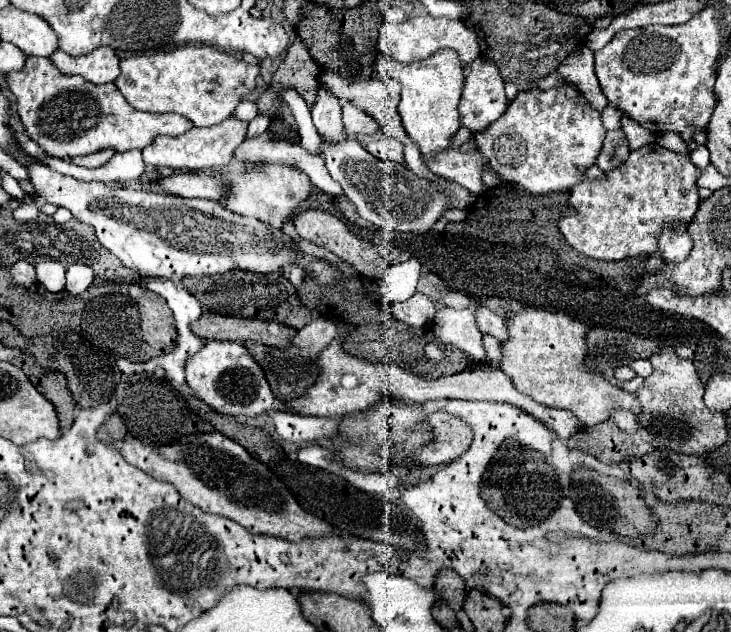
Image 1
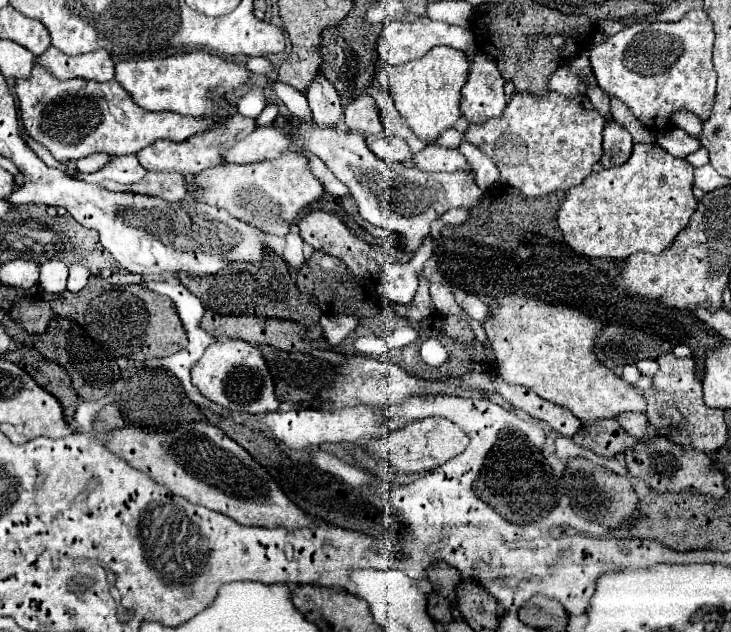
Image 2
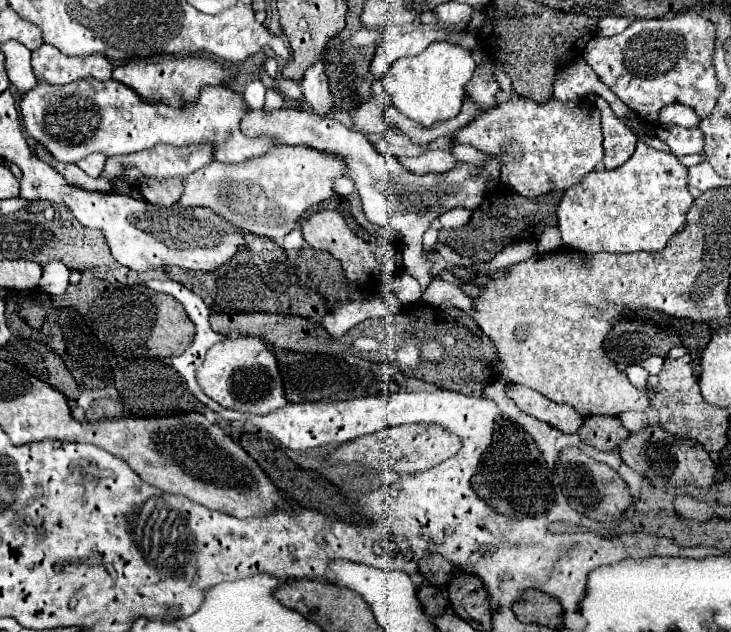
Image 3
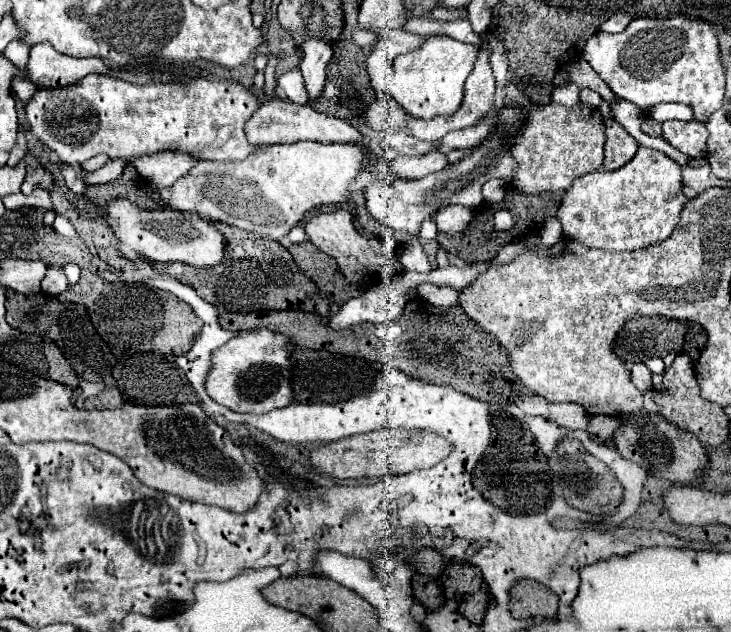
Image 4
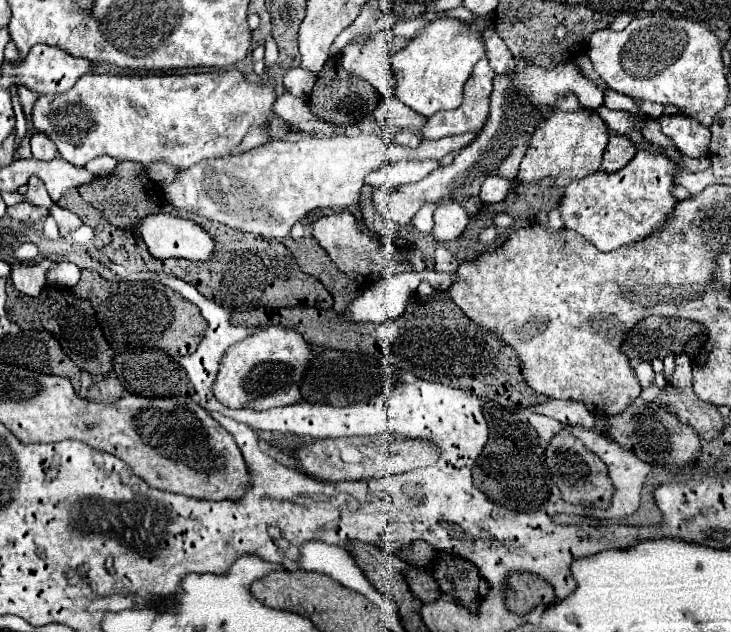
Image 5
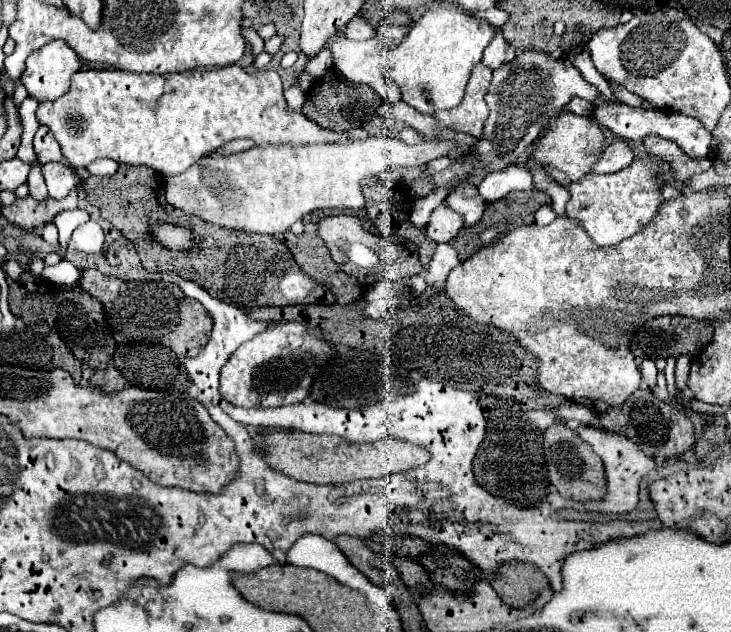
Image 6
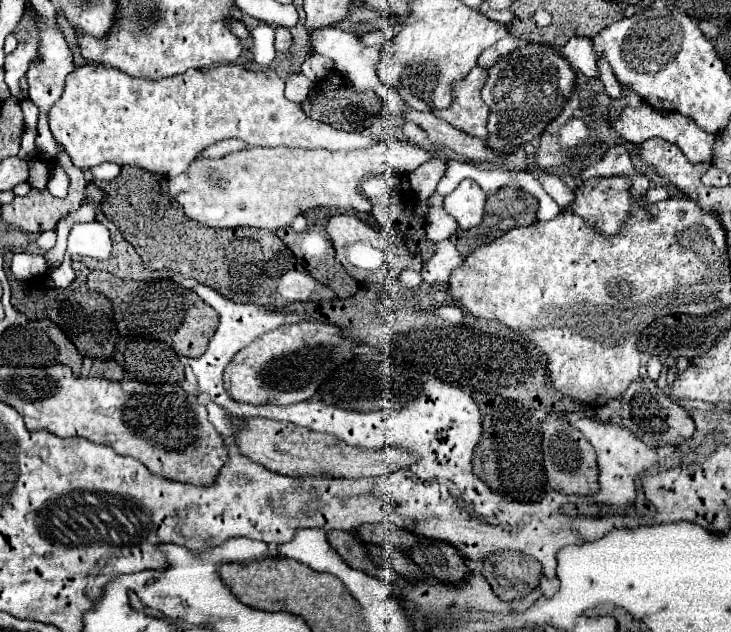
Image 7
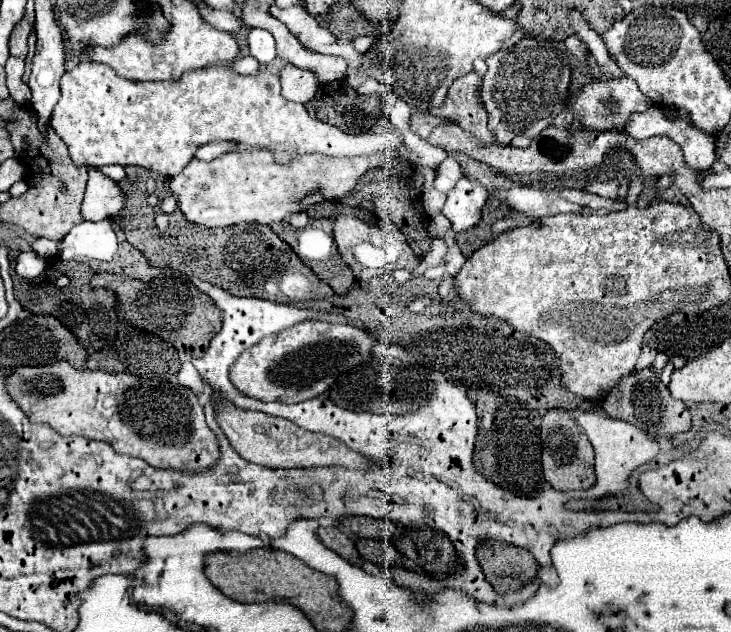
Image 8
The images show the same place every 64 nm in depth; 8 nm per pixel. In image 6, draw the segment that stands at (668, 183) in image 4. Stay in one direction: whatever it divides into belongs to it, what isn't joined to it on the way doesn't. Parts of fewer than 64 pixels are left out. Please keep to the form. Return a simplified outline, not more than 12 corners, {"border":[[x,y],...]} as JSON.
{"border":[[636,158],[566,190],[566,216],[598,246],[644,228],[664,202],[658,166]]}

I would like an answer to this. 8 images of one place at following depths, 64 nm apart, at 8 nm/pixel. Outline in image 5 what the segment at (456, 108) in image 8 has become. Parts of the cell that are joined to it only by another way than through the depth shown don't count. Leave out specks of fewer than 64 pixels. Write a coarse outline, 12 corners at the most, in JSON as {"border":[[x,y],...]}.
{"border":[[482,58],[464,84],[458,110],[436,112],[418,130],[424,140],[480,132],[494,70]]}

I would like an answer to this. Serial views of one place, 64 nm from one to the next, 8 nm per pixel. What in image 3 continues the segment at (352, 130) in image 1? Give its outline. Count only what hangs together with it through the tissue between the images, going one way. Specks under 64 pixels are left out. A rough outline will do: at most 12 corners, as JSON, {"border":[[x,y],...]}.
{"border":[[384,98],[352,108],[350,120],[362,132],[386,132]]}

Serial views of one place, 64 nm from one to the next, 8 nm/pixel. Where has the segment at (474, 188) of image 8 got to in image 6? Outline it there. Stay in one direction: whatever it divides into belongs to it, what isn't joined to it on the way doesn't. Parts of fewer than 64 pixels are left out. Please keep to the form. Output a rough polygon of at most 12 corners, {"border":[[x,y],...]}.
{"border":[[460,184],[446,204],[464,216],[466,226],[482,218],[486,202],[478,188]]}

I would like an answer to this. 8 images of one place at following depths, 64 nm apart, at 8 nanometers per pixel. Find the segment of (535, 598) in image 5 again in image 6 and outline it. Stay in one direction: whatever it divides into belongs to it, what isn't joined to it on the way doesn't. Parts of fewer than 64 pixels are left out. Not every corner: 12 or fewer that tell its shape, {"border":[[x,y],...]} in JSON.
{"border":[[508,562],[492,576],[502,602],[524,608],[550,588],[530,564]]}

